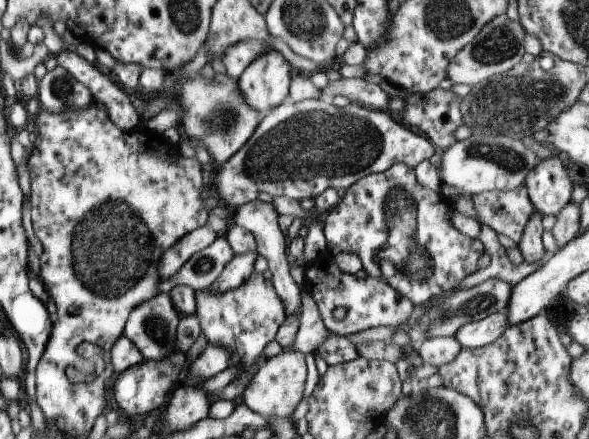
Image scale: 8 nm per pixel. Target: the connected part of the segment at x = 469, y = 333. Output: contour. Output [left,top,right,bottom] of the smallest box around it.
[454,313,510,349]

